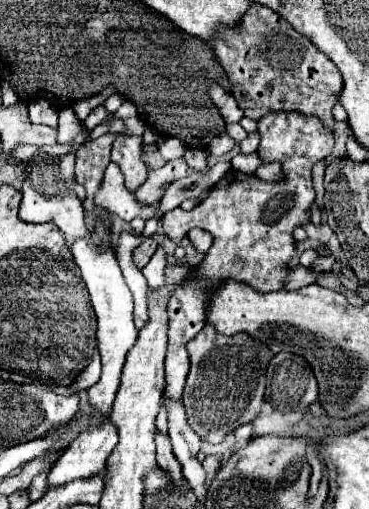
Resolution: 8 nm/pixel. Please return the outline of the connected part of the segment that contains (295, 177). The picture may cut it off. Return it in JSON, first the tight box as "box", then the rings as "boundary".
{"box":[163,111,331,403],"boundary":[[[271,111],[267,115],[263,115],[257,121],[259,133],[261,133],[261,143],[259,143],[259,157],[263,163],[281,163],[283,165],[283,177],[279,181],[263,181],[257,175],[247,175],[241,171],[231,169],[215,187],[213,191],[209,191],[209,195],[191,211],[183,211],[183,209],[173,209],[167,211],[163,217],[163,231],[173,239],[173,241],[181,241],[185,237],[185,233],[193,227],[205,229],[213,235],[213,245],[207,251],[205,261],[199,265],[199,269],[195,271],[195,279],[189,281],[189,285],[179,285],[177,291],[173,293],[173,297],[169,299],[169,345],[167,345],[167,357],[165,357],[165,391],[163,391],[163,403],[167,401],[175,401],[175,403],[183,403],[183,389],[185,389],[185,379],[189,373],[189,355],[187,355],[187,343],[201,331],[203,323],[205,323],[205,299],[209,295],[209,289],[217,287],[217,281],[223,279],[237,279],[237,281],[245,281],[253,287],[257,287],[257,291],[277,291],[277,289],[285,289],[287,277],[289,277],[289,267],[287,263],[291,261],[293,255],[297,255],[297,243],[293,239],[293,231],[305,223],[309,223],[311,219],[311,205],[315,203],[315,189],[311,185],[311,167],[327,157],[327,153],[331,153],[331,133],[327,133],[329,129],[323,129],[325,125],[321,125],[321,119],[311,115],[301,115],[301,113],[281,113],[281,111]]]}

